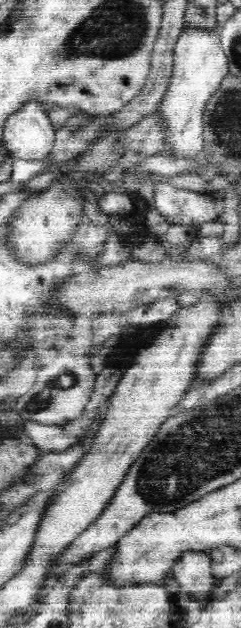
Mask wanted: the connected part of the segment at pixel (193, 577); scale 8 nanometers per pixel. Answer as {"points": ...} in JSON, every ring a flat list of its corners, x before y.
{"points":[[209,552,182,553,172,568,172,578,178,580,182,590,190,592,198,602,204,602,210,598,210,592,216,586,216,580,210,572,210,564,212,558]]}

